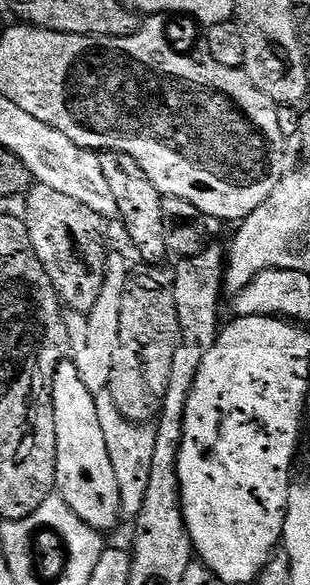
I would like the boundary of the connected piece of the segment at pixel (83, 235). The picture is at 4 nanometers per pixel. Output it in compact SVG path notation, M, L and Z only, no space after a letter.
M40 183L34 184L29 192L24 194L25 213L23 220L27 235L31 239L31 247L50 280L50 287L56 294L56 300L69 309L88 311L93 308L104 284L107 252L105 253L105 237L101 234L102 214L91 211L91 207L83 207L79 199L71 199L71 195L62 195L55 187L47 187Z

